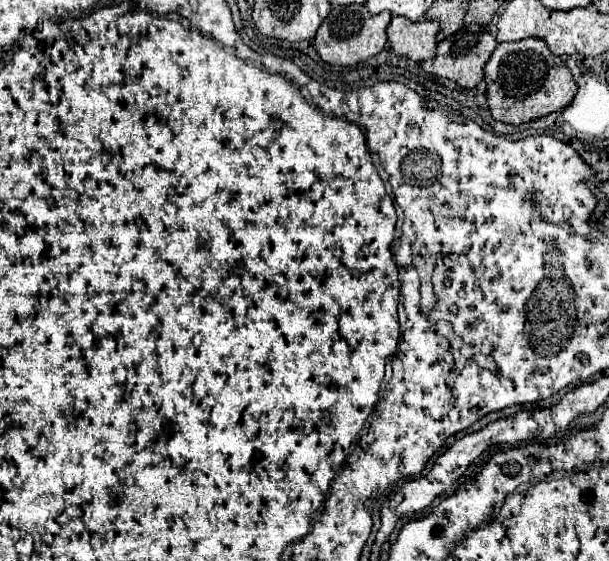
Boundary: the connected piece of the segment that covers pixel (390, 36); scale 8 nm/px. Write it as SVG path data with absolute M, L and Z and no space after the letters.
M393 16L391 24L387 26L387 40L397 54L403 54L415 62L423 62L435 58L437 32L439 22L411 22L403 16Z

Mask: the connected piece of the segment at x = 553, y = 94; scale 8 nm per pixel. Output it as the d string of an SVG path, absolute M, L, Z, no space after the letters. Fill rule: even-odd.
M539 38L501 42L485 64L485 82L491 116L513 126L563 110L577 94L577 84L567 66Z

